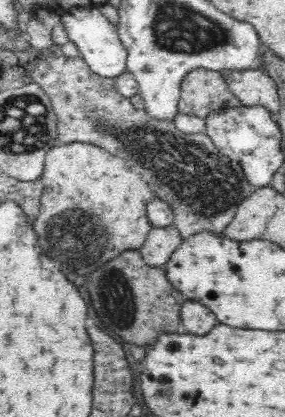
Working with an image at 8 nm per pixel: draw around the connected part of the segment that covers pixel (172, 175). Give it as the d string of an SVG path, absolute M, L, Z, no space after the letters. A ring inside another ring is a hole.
M61 51L49 54L49 57L41 54L34 63L32 75L34 82L45 90L53 103L59 142L87 142L125 158L133 170L143 174L155 196L170 206L174 213L173 226L181 237L195 234L197 230L222 232L233 219L241 201L257 189L249 184L240 162L223 154L206 132L183 132L175 126L173 119L154 118L145 108L139 110L130 98L117 90L113 78L93 73L81 55L66 56Z

